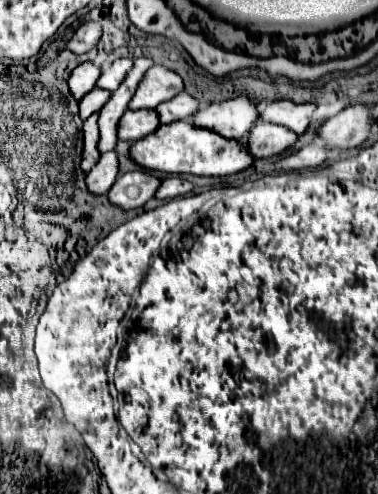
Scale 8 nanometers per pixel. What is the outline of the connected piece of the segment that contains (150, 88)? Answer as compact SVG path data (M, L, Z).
M152 65L138 83L138 89L128 109L156 109L156 105L168 101L180 91L184 91L184 83L180 75L176 75L174 71L162 65Z

